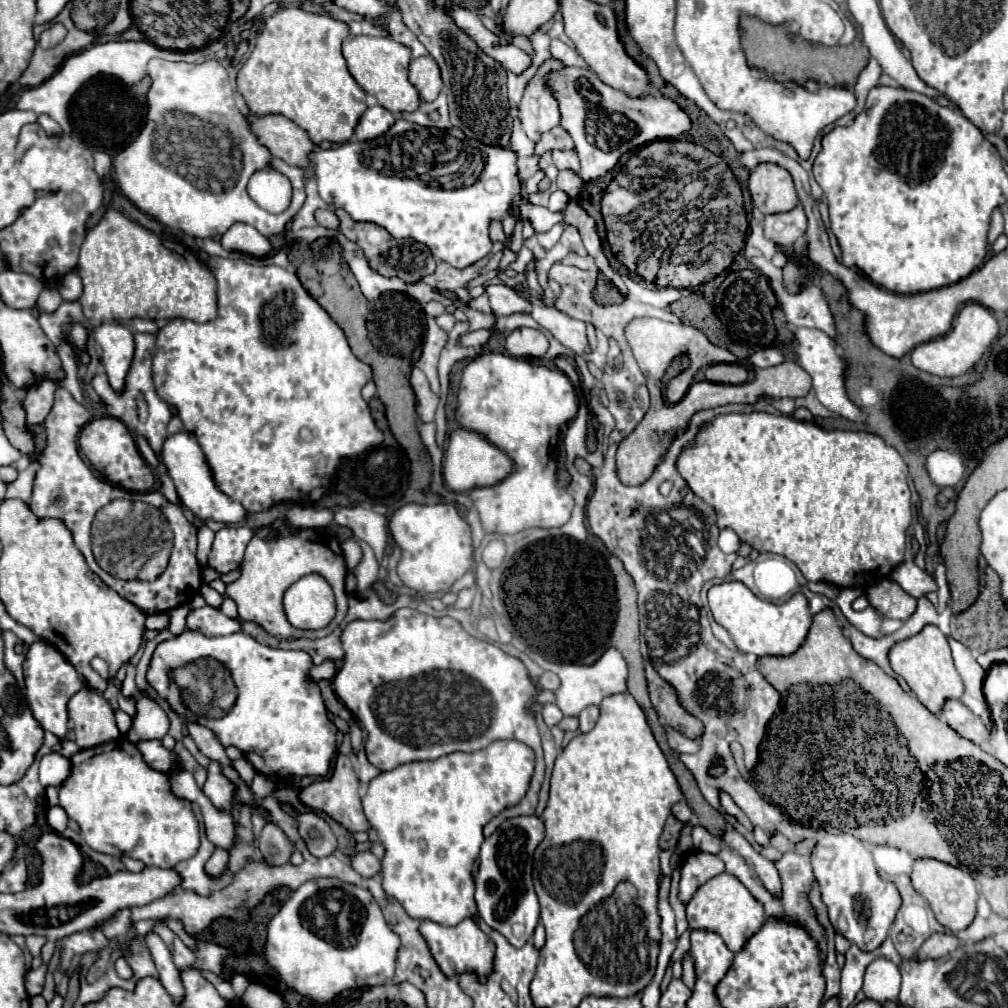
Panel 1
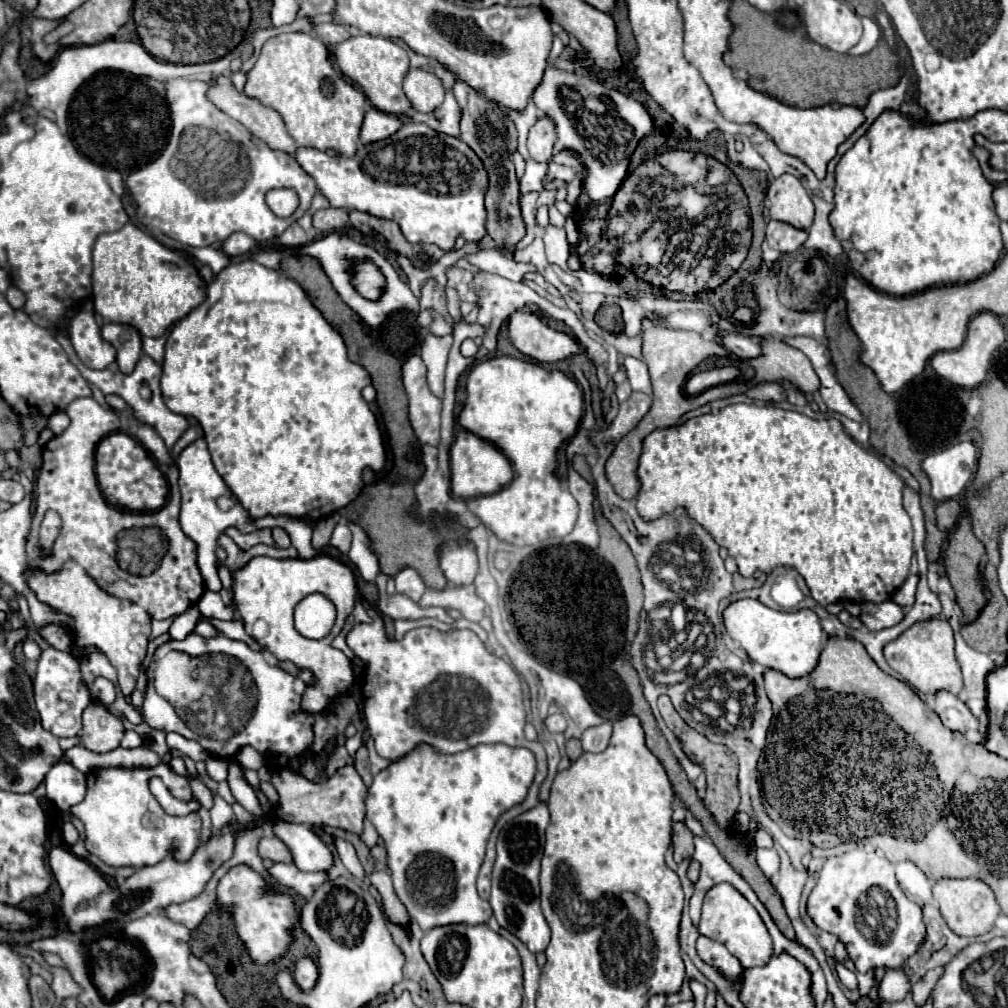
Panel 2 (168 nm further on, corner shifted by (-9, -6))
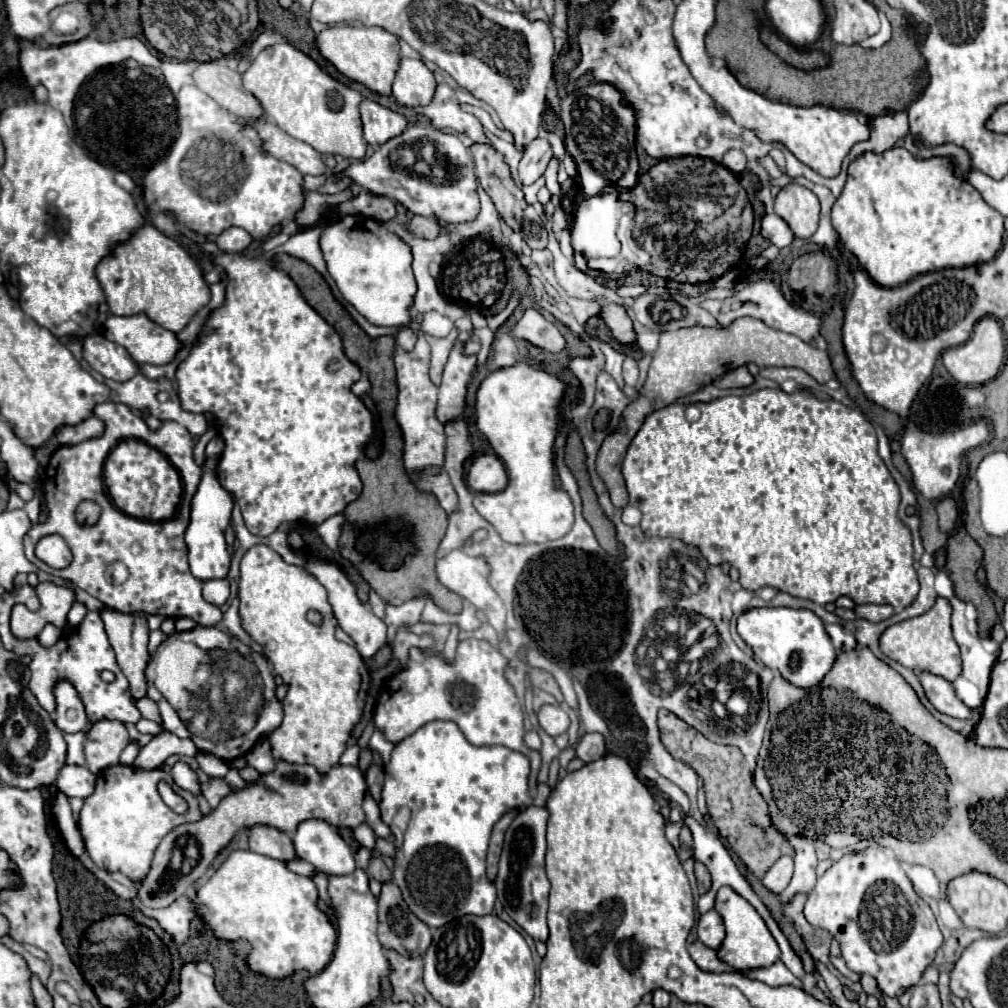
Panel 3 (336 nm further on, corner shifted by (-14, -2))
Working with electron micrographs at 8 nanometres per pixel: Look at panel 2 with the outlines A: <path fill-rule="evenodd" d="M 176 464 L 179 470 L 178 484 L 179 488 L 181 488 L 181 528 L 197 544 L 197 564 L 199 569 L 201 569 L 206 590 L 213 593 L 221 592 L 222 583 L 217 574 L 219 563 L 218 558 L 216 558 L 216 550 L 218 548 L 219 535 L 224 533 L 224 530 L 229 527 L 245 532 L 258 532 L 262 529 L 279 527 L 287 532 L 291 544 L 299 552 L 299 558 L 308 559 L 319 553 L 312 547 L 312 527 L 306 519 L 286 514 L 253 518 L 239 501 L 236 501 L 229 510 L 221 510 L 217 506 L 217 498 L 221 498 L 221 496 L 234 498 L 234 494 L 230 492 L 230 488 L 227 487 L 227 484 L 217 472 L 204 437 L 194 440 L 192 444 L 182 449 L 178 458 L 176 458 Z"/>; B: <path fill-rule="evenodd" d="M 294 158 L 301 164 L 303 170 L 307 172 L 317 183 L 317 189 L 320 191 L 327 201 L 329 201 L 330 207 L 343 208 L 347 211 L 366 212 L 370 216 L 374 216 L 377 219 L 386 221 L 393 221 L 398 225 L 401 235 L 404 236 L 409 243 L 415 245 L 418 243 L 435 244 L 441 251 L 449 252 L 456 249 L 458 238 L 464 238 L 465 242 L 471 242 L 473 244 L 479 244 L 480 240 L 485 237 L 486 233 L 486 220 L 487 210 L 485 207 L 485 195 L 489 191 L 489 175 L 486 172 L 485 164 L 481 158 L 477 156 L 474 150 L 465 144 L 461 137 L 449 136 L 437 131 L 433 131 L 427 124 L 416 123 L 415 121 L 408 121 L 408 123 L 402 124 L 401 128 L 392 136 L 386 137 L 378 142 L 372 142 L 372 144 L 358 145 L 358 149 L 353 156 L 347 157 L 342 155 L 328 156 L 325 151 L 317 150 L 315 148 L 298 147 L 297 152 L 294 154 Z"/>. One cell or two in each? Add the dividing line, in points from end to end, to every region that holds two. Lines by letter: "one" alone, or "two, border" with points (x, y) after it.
A: one
B: one

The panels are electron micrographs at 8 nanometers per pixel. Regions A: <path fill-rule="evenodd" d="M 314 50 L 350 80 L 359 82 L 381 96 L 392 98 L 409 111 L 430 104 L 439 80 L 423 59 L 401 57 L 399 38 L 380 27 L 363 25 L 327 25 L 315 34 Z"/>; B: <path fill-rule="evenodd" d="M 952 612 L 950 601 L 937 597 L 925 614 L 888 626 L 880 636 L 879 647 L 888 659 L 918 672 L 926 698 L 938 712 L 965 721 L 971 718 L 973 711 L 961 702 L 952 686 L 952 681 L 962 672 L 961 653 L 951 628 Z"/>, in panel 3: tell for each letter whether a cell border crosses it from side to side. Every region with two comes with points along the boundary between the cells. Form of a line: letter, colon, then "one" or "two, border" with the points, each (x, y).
A: two, border (401, 57), (397, 61), (397, 67), (394, 70), (390, 97)
B: two, border (918, 672), (929, 671), (947, 679), (951, 683)

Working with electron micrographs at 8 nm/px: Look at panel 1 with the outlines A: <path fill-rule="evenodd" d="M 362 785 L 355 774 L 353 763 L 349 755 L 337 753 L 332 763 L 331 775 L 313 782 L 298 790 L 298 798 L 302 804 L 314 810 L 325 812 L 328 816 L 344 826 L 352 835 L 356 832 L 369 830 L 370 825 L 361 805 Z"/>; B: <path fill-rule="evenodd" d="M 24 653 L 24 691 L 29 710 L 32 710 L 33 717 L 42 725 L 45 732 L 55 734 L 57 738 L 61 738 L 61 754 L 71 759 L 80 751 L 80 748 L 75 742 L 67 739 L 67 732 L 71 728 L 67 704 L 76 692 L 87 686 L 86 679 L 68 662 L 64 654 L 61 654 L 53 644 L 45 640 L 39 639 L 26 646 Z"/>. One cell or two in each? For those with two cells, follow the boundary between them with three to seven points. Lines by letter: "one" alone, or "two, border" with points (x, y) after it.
A: one
B: one

